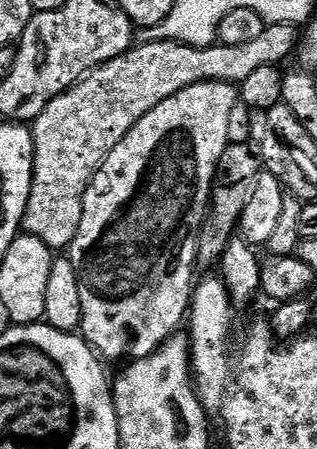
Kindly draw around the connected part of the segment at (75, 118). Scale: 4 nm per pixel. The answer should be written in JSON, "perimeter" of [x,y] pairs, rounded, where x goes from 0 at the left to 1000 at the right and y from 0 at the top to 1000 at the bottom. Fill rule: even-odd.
{"perimeter":[[[852,53],[792,94],[757,102],[716,102],[675,96],[656,107],[606,107],[587,98],[558,98],[546,89],[505,89],[473,98],[432,98],[391,116],[375,129],[350,129],[315,151],[300,151],[259,169],[243,185],[227,187],[208,205],[186,209],[123,254],[117,267],[101,269],[104,298],[104,403],[98,432],[79,461],[73,508],[88,523],[123,530],[155,552],[170,557],[215,555],[237,521],[249,512],[249,494],[262,486],[262,450],[268,425],[293,401],[306,376],[331,363],[375,316],[388,316],[394,301],[416,290],[467,249],[489,245],[502,227],[565,209],[590,192],[615,192],[628,183],[697,178],[710,187],[757,192],[789,165],[858,143],[896,145],[909,125],[921,127],[943,105],[943,71],[921,53]]]}

